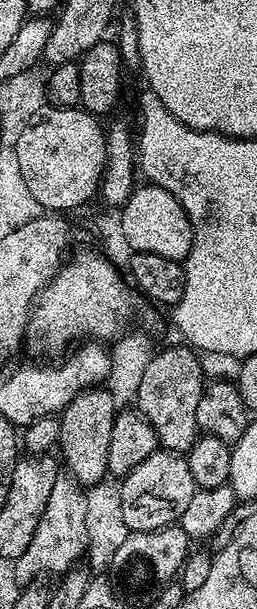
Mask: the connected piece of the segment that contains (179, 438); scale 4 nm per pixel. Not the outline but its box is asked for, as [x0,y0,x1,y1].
[134,344,206,451]

